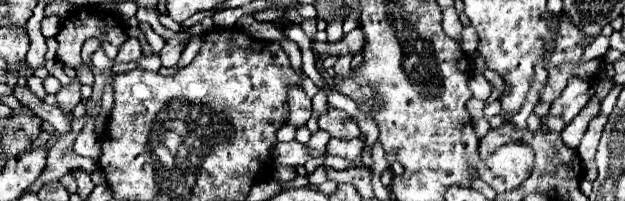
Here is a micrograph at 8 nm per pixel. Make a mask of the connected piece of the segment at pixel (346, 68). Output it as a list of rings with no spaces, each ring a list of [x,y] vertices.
[[[338,56],[336,64],[334,64],[334,70],[336,70],[336,76],[340,78],[348,78],[352,74],[352,68],[350,68],[350,60],[352,56]]]

